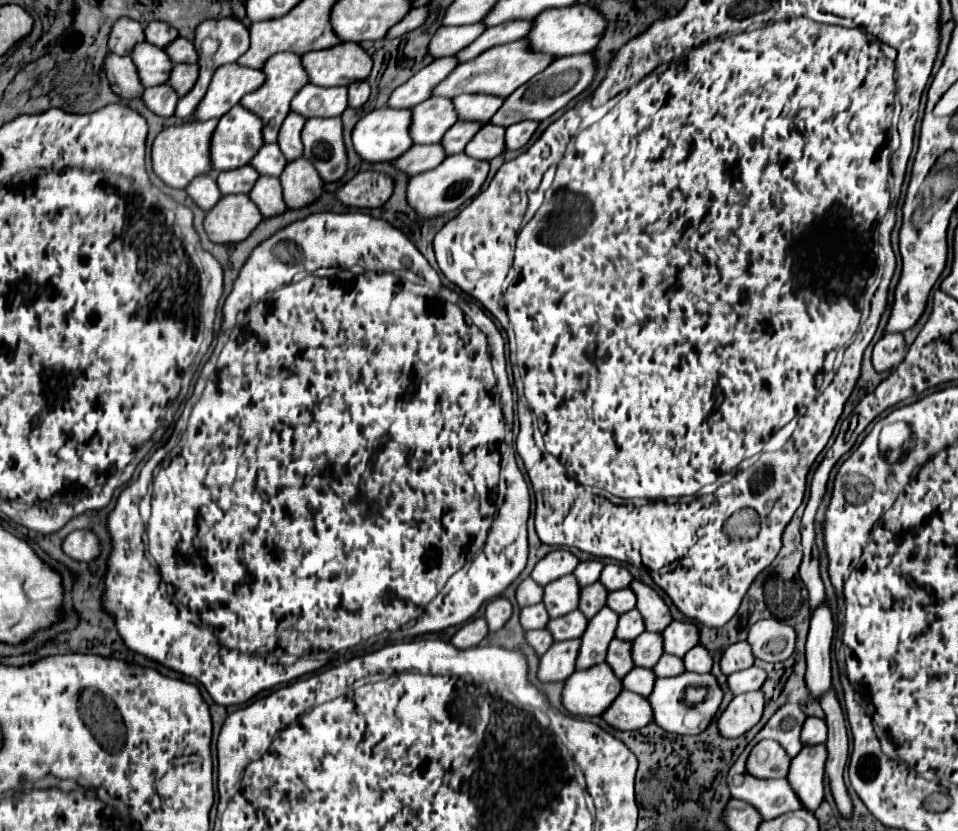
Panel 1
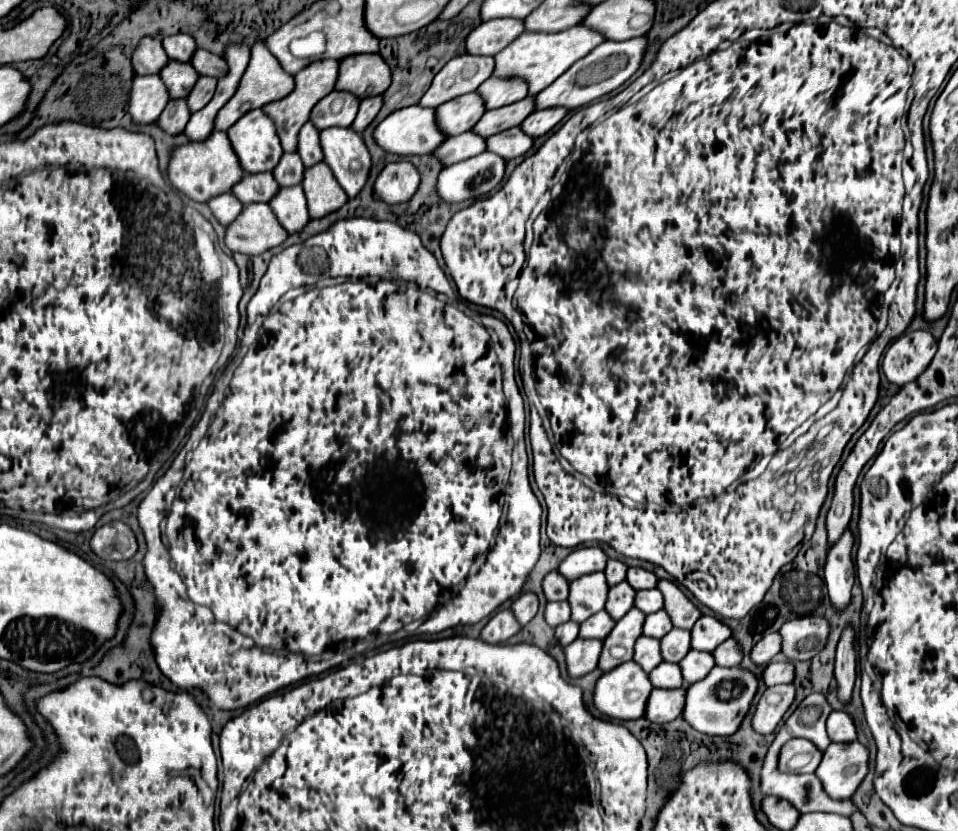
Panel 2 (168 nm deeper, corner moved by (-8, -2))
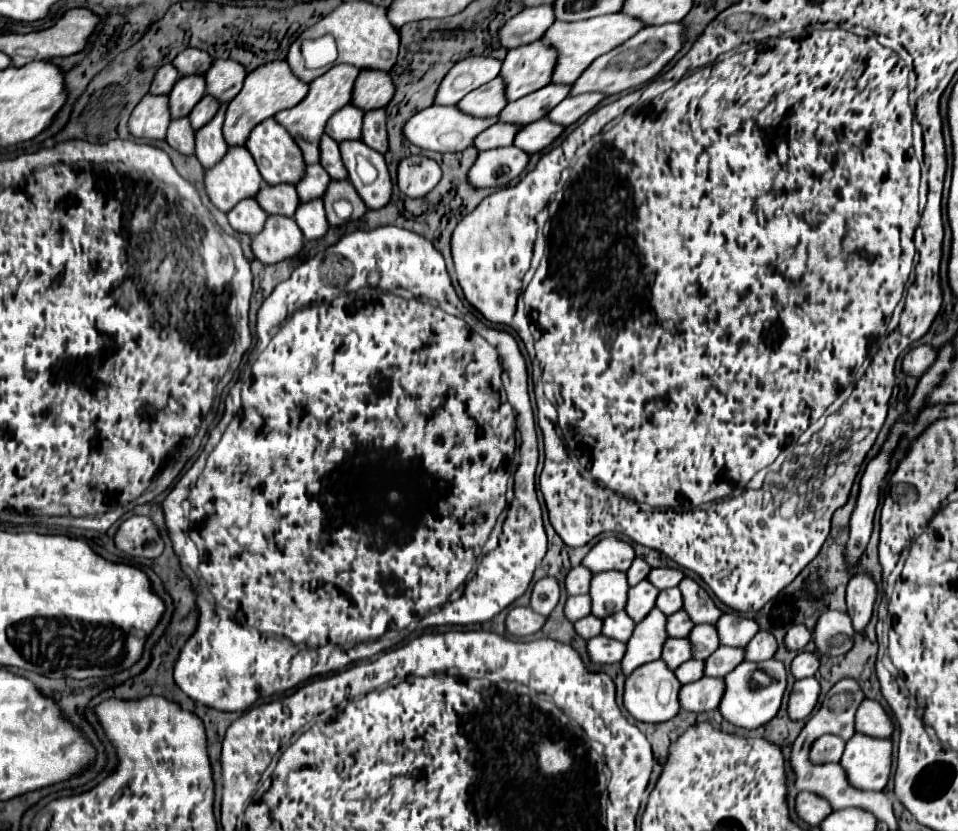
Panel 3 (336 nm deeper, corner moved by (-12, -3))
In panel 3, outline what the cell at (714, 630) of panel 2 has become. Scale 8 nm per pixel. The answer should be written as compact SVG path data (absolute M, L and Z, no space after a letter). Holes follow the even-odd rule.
M722 614L716 622L718 638L722 646L746 646L752 634L758 632L758 624L752 618L742 618L738 614Z

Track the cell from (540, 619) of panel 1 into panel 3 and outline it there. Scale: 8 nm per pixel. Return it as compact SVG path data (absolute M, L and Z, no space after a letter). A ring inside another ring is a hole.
M570 596L566 600L566 606L564 606L564 616L570 620L570 622L576 622L584 616L590 614L590 596Z

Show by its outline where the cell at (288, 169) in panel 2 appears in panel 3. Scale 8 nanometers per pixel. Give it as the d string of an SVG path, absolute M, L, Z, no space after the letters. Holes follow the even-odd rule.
M308 164L304 170L304 176L300 182L296 182L296 192L300 194L300 200L312 200L312 198L322 198L326 186L330 182L330 176L320 164Z

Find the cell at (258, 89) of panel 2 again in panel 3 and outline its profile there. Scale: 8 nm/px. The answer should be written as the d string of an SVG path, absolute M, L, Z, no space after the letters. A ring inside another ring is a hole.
M268 62L268 66L258 66L256 70L248 72L244 80L244 88L240 94L230 102L226 110L226 120L224 120L224 138L230 146L234 144L244 144L250 130L260 124L262 120L274 116L276 112L284 108L296 106L304 96L308 94L308 84L296 78L288 66L288 62Z

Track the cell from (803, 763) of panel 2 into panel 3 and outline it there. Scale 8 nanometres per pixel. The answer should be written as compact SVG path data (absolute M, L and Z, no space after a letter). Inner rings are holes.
M822 736L810 746L810 762L822 764L822 762L838 762L844 752L844 740L840 736Z

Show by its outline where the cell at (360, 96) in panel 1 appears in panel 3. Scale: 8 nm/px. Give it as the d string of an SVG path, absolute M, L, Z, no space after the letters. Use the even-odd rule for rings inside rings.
M382 108L368 110L364 114L362 130L364 130L362 140L370 148L376 148L380 154L384 154L388 150L388 140L386 140L386 114L384 114Z

